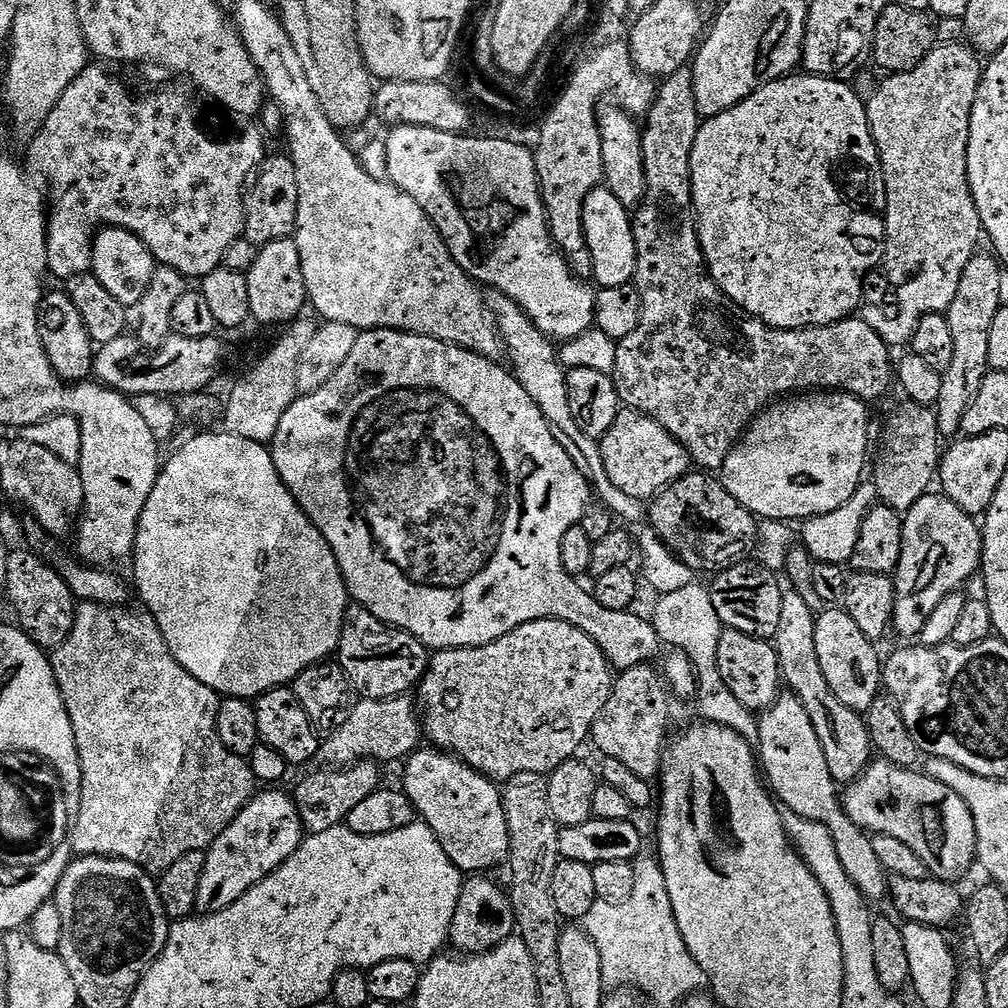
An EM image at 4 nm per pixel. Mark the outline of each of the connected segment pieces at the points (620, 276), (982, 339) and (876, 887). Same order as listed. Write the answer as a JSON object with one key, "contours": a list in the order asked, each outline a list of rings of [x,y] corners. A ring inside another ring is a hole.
{"contours":[[[[607,186],[595,188],[586,198],[584,233],[586,246],[590,250],[592,259],[591,279],[600,288],[632,284],[636,278],[636,263],[638,262],[638,250],[634,246],[632,216],[630,209],[622,202],[618,202],[618,198],[614,198],[614,194]]],[[[992,254],[972,256],[970,262],[966,262],[966,270],[962,270],[962,282],[958,282],[958,294],[954,294],[954,302],[950,302],[946,313],[950,338],[954,338],[954,358],[950,362],[950,370],[942,373],[942,390],[934,405],[941,437],[960,436],[962,414],[970,410],[970,402],[974,402],[982,382],[988,377],[990,369],[986,353],[990,339],[990,325],[994,323],[994,314],[998,314],[1002,306],[998,298],[1001,279],[1001,262]]],[[[781,694],[771,707],[759,713],[758,719],[758,763],[773,797],[794,814],[810,818],[810,822],[822,822],[822,826],[826,826],[834,838],[838,858],[842,858],[842,866],[846,874],[850,874],[850,882],[858,886],[864,899],[869,902],[880,900],[883,896],[885,899],[890,892],[889,877],[882,862],[878,862],[878,857],[874,855],[872,836],[858,827],[844,810],[837,782],[830,774],[830,766],[826,766],[826,754],[822,754],[818,730],[814,730],[814,722],[810,722],[806,706],[802,706],[797,696]]]]}

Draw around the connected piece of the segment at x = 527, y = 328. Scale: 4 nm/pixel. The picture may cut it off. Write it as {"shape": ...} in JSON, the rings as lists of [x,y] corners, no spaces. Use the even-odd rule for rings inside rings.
{"shape":[[[499,294],[491,297],[490,307],[500,325],[500,334],[504,338],[507,359],[512,359],[510,363],[511,371],[519,380],[526,394],[534,398],[536,405],[542,410],[542,414],[548,419],[549,424],[558,426],[567,433],[571,440],[575,441],[579,449],[583,451],[590,465],[590,480],[593,491],[596,492],[601,500],[601,505],[611,511],[611,513],[620,521],[620,519],[630,523],[644,526],[649,523],[647,503],[643,500],[630,498],[628,495],[615,487],[610,482],[610,476],[605,472],[605,466],[600,455],[600,445],[597,441],[582,434],[578,430],[578,422],[574,422],[574,410],[570,410],[570,394],[568,393],[568,377],[565,367],[560,363],[558,348],[555,343],[544,333],[537,330],[534,322],[519,308],[508,296]]]}

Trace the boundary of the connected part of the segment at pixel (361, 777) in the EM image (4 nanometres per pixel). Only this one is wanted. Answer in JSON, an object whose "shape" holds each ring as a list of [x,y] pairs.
{"shape":[[[357,760],[355,764],[324,770],[328,772],[312,772],[302,777],[294,791],[294,799],[305,833],[313,836],[322,834],[322,830],[341,827],[347,821],[350,810],[355,810],[365,798],[370,798],[370,794],[380,791],[380,768],[375,760]]]}

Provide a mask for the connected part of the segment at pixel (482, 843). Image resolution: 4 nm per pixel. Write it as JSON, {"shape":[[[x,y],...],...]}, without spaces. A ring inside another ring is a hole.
{"shape":[[[431,746],[421,747],[407,757],[404,768],[404,784],[402,790],[410,798],[416,808],[417,817],[434,830],[438,842],[442,842],[442,850],[450,858],[450,862],[464,874],[488,874],[491,868],[508,860],[510,850],[510,834],[506,826],[504,801],[502,792],[493,781],[483,776],[478,770],[452,756]]]}

